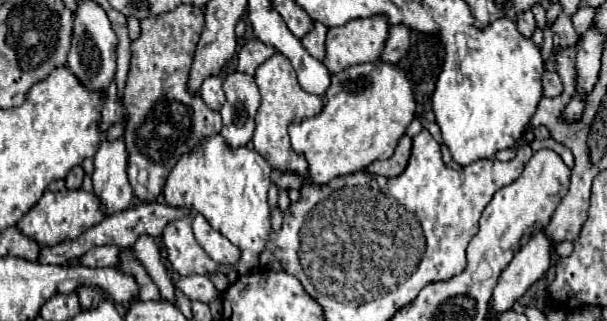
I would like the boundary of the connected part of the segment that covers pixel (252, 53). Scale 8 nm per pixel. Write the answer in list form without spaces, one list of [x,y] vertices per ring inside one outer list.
[[[251,39],[251,41],[247,41],[247,43],[241,47],[237,67],[239,67],[239,71],[247,71],[249,75],[253,75],[253,73],[257,71],[257,67],[259,67],[263,61],[267,61],[273,53],[275,53],[275,47],[265,45],[265,43],[259,41],[259,39]]]

